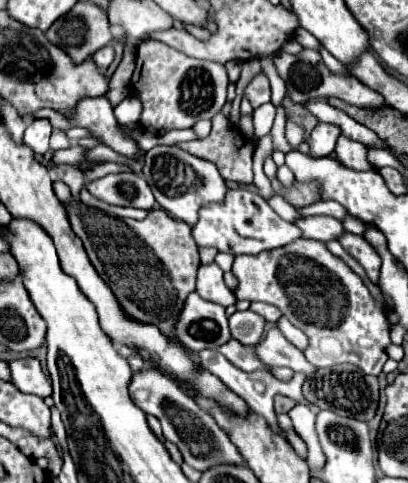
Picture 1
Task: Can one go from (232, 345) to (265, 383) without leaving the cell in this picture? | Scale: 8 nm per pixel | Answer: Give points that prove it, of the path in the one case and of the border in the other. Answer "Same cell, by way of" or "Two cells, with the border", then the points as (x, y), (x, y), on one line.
Two cells, with the border (218, 350), (232, 365), (246, 373), (267, 368)

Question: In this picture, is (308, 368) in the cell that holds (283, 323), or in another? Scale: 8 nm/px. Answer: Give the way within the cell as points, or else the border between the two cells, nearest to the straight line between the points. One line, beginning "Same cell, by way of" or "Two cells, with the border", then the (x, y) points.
Two cells, with the border (277, 325), (290, 343), (304, 352)

